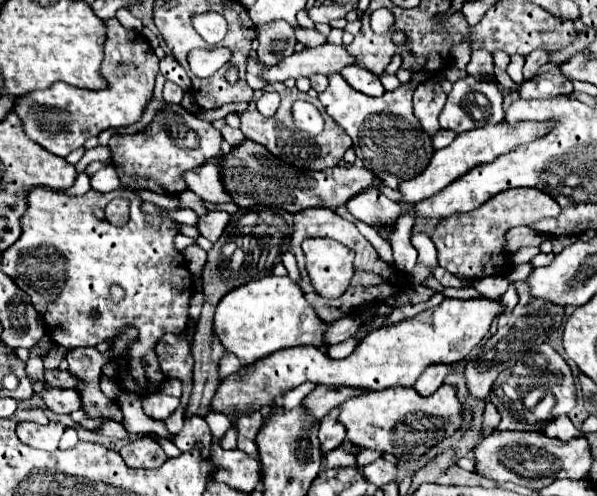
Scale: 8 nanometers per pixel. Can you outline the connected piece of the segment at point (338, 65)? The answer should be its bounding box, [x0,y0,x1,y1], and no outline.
[264,45,354,83]

